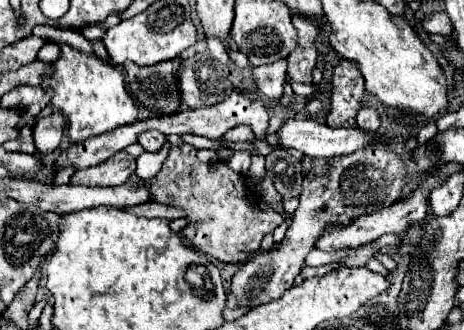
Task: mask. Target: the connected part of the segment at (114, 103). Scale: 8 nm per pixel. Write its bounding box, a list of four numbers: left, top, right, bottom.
[42,44,138,142]

